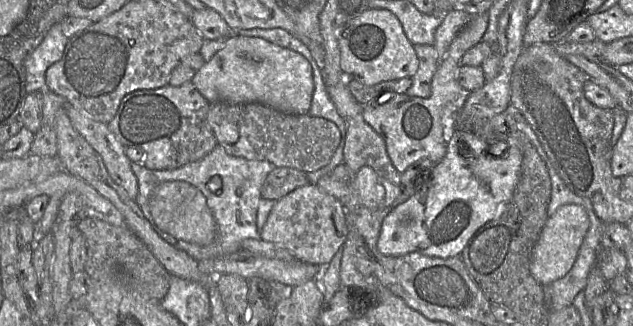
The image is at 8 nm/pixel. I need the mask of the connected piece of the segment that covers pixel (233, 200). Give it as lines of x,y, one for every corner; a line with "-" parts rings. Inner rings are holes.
220,145
202,159
174,169
152,170
142,163
132,163
139,189
135,201
154,230
175,248
185,251
197,261
223,257
238,252
243,240
260,238
256,218
261,190
266,177
275,167
267,160
248,160
229,155
-
214,176
222,180
218,191
209,188

